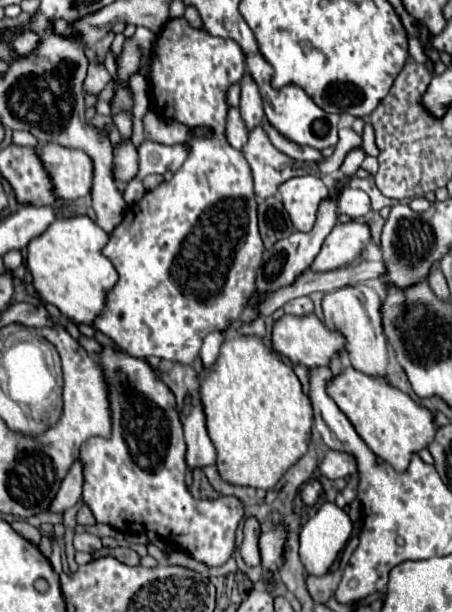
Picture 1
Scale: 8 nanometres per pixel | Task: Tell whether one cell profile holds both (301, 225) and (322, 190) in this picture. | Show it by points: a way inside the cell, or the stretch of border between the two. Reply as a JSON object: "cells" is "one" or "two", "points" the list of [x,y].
{"cells":"one","points":[[302,214]]}

